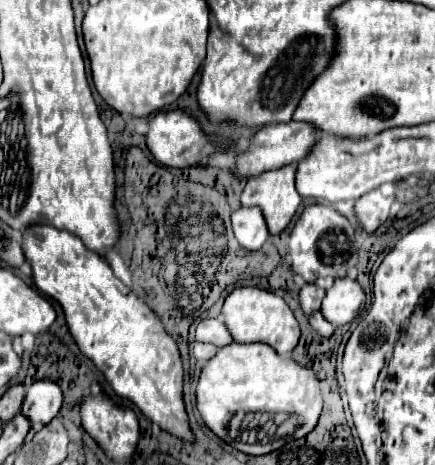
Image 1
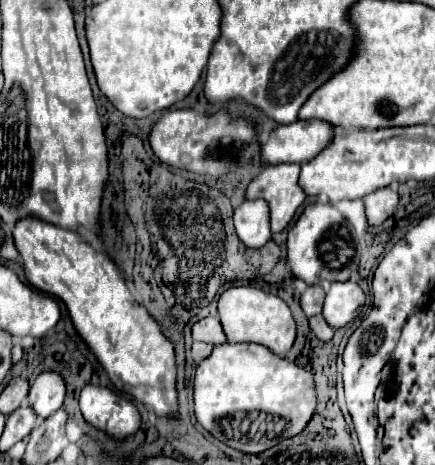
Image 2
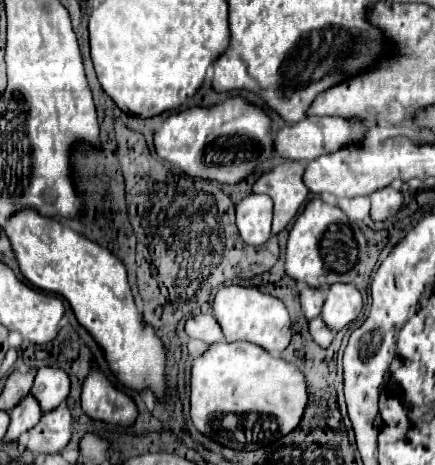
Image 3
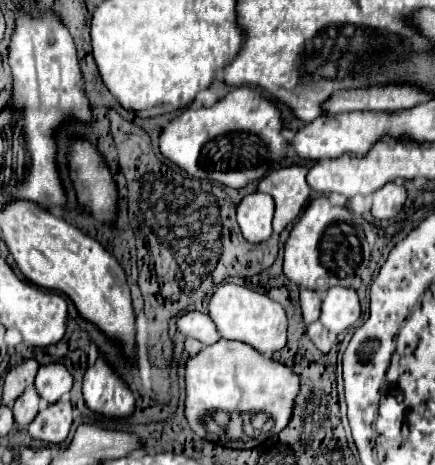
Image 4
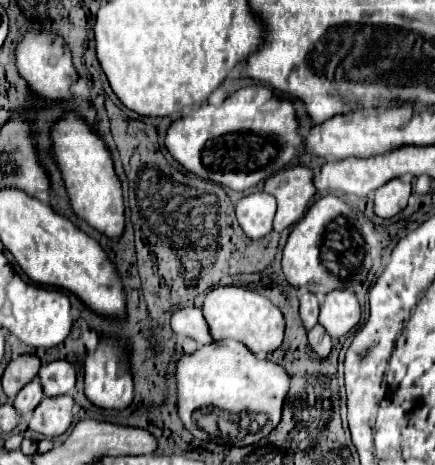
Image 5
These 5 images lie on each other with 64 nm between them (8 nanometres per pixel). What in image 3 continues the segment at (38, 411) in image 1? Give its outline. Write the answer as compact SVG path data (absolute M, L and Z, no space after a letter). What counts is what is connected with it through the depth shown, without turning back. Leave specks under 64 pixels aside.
M40 368L32 386L32 394L42 410L56 408L70 392L70 376L62 368Z

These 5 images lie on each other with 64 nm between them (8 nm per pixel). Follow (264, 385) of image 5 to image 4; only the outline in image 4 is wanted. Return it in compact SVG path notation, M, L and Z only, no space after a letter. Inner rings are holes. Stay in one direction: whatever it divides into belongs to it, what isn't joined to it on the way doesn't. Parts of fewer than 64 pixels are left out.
M218 340L188 358L184 364L184 382L184 414L192 432L204 436L204 424L206 438L228 448L254 448L266 438L278 434L288 424L298 394L298 376L290 368L272 358L264 358L252 346L236 340ZM256 412L264 414L258 416ZM254 418L258 418L258 422L254 422ZM262 418L266 420L264 424L260 422Z

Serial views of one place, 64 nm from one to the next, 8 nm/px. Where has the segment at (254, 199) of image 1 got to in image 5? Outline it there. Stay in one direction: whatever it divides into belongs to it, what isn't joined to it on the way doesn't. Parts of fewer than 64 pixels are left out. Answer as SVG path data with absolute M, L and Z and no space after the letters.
M294 166L294 168L280 170L276 176L270 176L266 180L264 192L272 194L278 200L274 230L282 232L284 228L296 224L308 210L316 194L314 172L306 166Z

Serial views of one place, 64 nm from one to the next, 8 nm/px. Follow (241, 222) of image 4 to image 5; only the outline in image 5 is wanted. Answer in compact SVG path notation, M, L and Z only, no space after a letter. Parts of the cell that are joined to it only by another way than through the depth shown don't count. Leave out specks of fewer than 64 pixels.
M266 192L248 194L236 204L236 218L244 234L252 240L260 240L268 232L272 232L274 214L276 214L276 198L268 196Z

